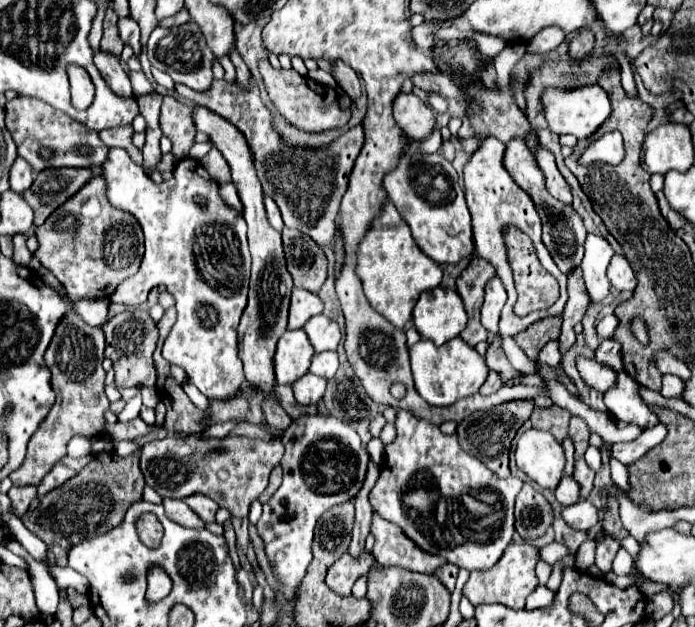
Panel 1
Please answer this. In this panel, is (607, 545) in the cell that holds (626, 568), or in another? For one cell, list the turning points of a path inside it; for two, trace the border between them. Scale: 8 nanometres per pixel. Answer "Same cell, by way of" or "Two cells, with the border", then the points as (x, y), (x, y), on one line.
Two cells, with the border (611, 575), (614, 558), (616, 557), (616, 554), (618, 553), (619, 549), (622, 548)

